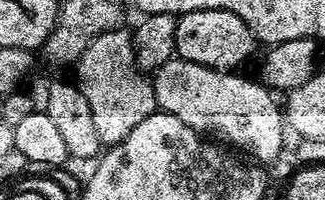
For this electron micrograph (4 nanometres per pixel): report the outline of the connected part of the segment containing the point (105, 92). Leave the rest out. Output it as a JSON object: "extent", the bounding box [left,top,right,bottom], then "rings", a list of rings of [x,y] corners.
{"extent":[76,26,159,146],"rings":[[[119,26],[112,32],[95,36],[76,61],[76,83],[84,98],[88,98],[96,134],[100,134],[103,146],[113,146],[128,138],[128,134],[132,134],[132,130],[136,130],[136,126],[140,126],[140,122],[144,122],[144,118],[151,116],[159,107],[153,83],[145,80],[146,76],[135,56],[135,37],[124,29]]]}

